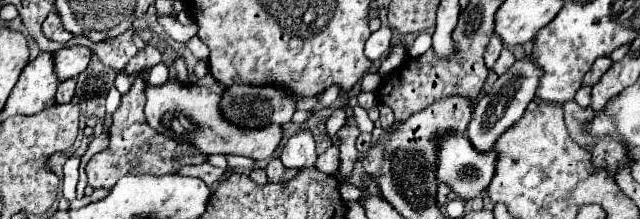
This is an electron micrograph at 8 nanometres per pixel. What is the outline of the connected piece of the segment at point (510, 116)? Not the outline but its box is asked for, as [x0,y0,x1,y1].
[466,54,540,152]

